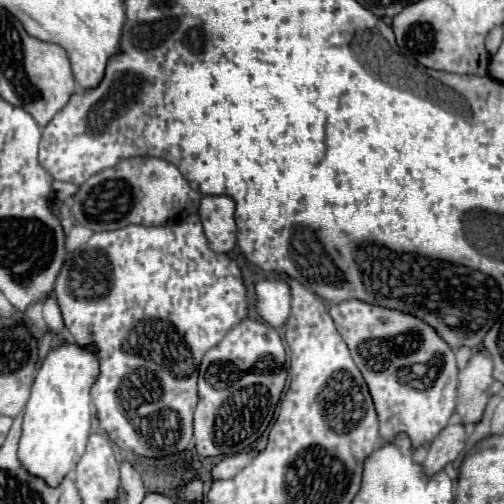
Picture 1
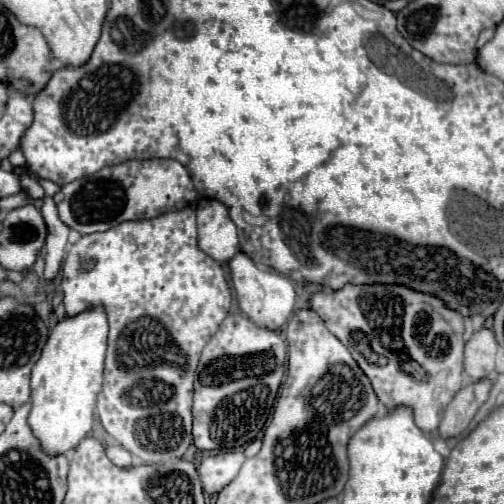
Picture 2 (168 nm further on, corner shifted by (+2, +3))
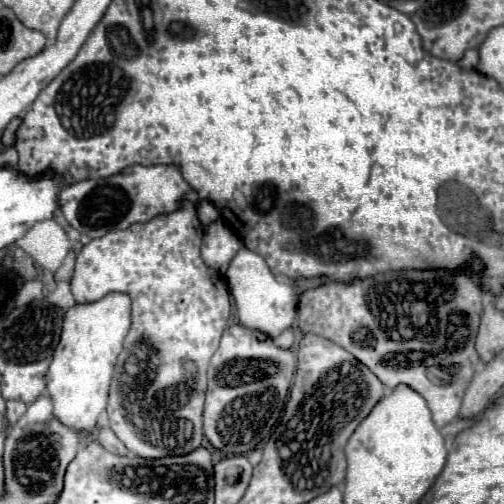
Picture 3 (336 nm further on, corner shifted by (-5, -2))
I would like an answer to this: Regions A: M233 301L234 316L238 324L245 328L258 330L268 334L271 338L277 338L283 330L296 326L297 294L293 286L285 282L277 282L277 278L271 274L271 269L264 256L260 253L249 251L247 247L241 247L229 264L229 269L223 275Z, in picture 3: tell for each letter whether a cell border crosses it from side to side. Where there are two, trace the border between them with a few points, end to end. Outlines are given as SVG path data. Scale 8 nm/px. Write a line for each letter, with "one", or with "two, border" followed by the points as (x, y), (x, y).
A: one

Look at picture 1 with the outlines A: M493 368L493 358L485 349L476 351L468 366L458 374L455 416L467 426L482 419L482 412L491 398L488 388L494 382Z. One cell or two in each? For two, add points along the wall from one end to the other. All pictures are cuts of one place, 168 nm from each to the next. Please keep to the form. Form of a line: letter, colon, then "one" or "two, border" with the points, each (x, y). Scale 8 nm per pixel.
A: one

